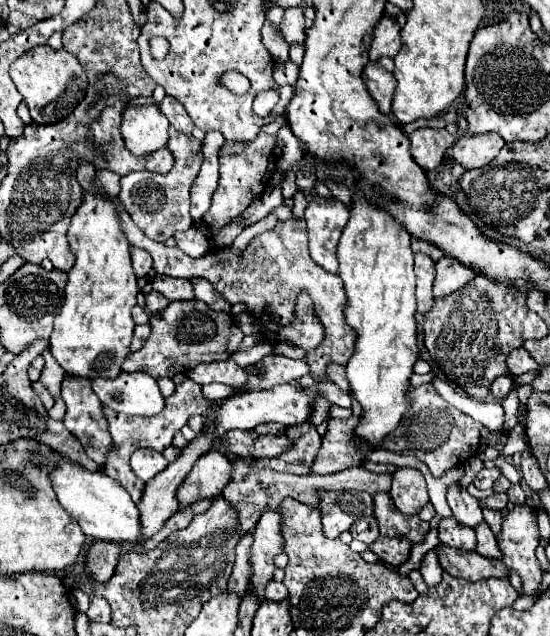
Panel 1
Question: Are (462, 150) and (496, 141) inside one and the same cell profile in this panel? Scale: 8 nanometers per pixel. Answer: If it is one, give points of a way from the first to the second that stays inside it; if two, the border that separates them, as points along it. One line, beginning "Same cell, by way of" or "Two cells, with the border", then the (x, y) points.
Same cell, by way of (478, 144)

